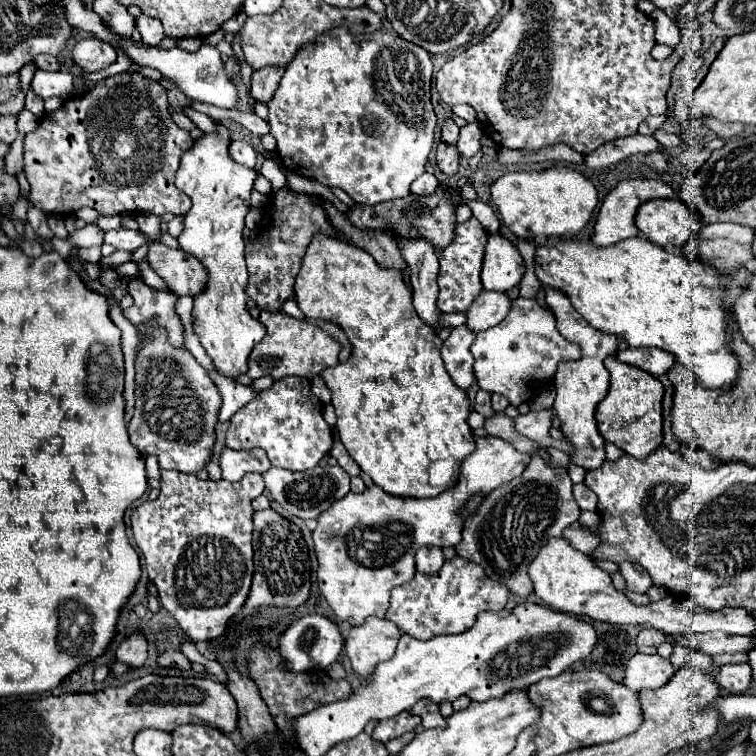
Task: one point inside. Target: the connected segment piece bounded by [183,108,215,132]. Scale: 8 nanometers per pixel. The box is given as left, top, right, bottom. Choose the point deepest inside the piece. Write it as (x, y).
(202, 121)

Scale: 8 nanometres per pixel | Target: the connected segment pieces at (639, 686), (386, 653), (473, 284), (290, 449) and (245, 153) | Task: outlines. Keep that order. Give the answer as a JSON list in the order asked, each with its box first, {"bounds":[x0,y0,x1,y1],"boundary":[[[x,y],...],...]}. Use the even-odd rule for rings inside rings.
[{"bounds":[621,654,675,692],"boundary":[[[635,654],[625,664],[625,676],[621,684],[625,684],[633,692],[641,692],[645,688],[655,690],[669,682],[675,668],[669,660],[661,658],[659,654],[647,656],[647,654]]]},{"bounds":[345,618,401,676],"boundary":[[[369,618],[363,626],[351,628],[345,640],[345,654],[349,656],[353,670],[361,676],[369,676],[379,662],[389,660],[395,654],[401,634],[399,626],[387,618]]]},{"bounds":[437,218,489,312],"boundary":[[[469,218],[467,222],[455,226],[455,236],[453,236],[451,244],[439,252],[441,270],[437,276],[437,286],[439,286],[437,308],[441,312],[465,312],[471,306],[471,302],[479,296],[479,292],[483,290],[479,272],[483,266],[487,238],[489,238],[489,234],[477,218]]]},{"bounds":[227,376,333,472],"boundary":[[[299,376],[281,378],[229,420],[227,446],[233,450],[263,448],[273,466],[293,472],[314,468],[333,444],[331,428],[323,420],[321,408],[323,404],[311,392],[309,380]]]},{"bounds":[229,140,257,168],"boundary":[[[233,140],[229,146],[229,154],[235,162],[249,166],[249,168],[253,168],[257,162],[257,154],[255,154],[253,146],[249,142],[243,142],[243,140]]]}]

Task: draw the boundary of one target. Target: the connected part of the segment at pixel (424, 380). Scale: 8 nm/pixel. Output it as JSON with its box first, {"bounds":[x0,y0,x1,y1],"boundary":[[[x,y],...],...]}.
{"bounds":[295,234,475,496],"boundary":[[[315,234],[297,276],[295,298],[307,318],[339,322],[353,346],[347,362],[319,374],[331,390],[339,438],[351,458],[393,496],[437,496],[441,488],[429,486],[427,466],[437,458],[455,458],[459,466],[475,450],[467,424],[471,404],[445,370],[441,338],[413,310],[403,272],[379,266],[371,254],[345,240]]]}

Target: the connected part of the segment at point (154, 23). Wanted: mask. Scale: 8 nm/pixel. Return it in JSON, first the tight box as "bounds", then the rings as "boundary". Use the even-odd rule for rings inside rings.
{"bounds":[137,14,165,46],"boundary":[[[141,14],[137,18],[137,28],[141,32],[141,40],[145,44],[151,44],[151,46],[157,46],[163,38],[165,38],[165,30],[161,26],[161,22],[157,18],[151,18],[151,16],[145,16]]]}

